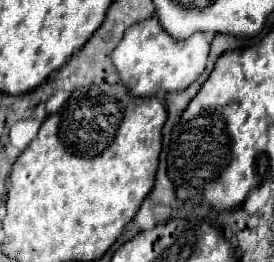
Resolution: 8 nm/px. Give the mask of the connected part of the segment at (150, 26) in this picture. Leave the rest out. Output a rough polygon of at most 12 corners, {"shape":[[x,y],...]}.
{"shape":[[155,17],[113,51],[135,97],[185,91],[203,73],[205,33],[171,41]]}

